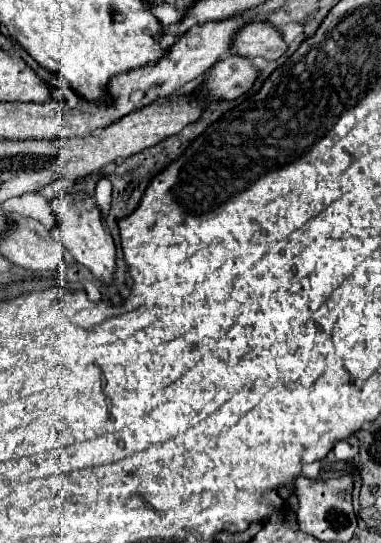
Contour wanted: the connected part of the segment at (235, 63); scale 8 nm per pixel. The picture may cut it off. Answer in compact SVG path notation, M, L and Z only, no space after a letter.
M231 54L229 58L223 58L217 64L217 70L207 74L203 82L209 82L209 98L235 100L253 88L257 76L259 70L247 58Z

